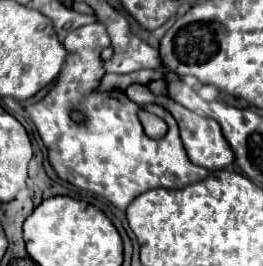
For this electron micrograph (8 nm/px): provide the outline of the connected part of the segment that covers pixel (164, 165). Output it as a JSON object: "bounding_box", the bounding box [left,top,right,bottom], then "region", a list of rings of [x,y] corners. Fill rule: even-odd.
{"bounding_box":[26,23,208,209],"region":[[[102,23],[84,25],[68,33],[64,39],[68,57],[56,79],[56,85],[40,101],[28,103],[26,113],[36,125],[38,135],[48,149],[48,161],[62,181],[102,195],[118,209],[126,209],[138,195],[148,189],[180,189],[194,181],[202,181],[208,175],[208,169],[190,163],[178,135],[178,125],[162,105],[136,105],[122,91],[98,89],[98,83],[104,77],[100,55],[110,44],[110,37]],[[140,109],[156,113],[166,121],[166,137],[146,137],[138,119]],[[74,111],[84,115],[82,123],[72,119]]]}

